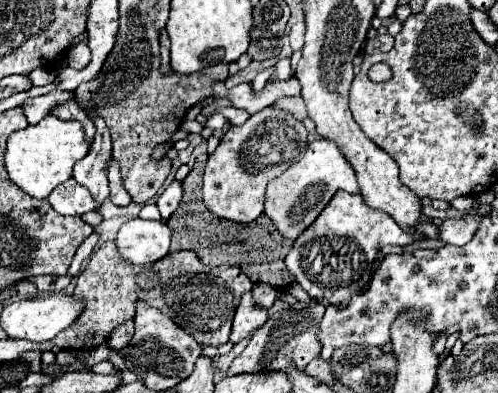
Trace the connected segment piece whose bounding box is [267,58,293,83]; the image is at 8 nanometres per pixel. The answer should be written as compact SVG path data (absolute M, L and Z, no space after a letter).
M284 58L284 59L279 60L277 64L275 65L275 68L277 72L275 72L270 77L267 83L286 80L293 76L290 58Z

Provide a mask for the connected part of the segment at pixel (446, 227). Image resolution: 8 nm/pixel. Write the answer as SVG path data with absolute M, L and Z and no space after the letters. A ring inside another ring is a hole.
M477 209L463 215L461 219L447 219L439 227L439 231L441 231L439 239L445 243L451 243L451 245L465 245L475 237L479 223L481 223L481 215Z

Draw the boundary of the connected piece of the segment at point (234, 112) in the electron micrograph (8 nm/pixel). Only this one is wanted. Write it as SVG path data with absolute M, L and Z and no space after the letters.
M232 106L216 109L211 114L206 115L206 117L212 117L215 113L221 113L222 115L227 117L232 125L242 125L250 117L250 115L245 110L236 109Z

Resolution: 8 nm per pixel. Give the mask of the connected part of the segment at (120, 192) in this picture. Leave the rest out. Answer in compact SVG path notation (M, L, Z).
M109 161L109 189L111 189L111 201L115 205L129 205L131 203L129 193L123 189L119 165L115 161Z

